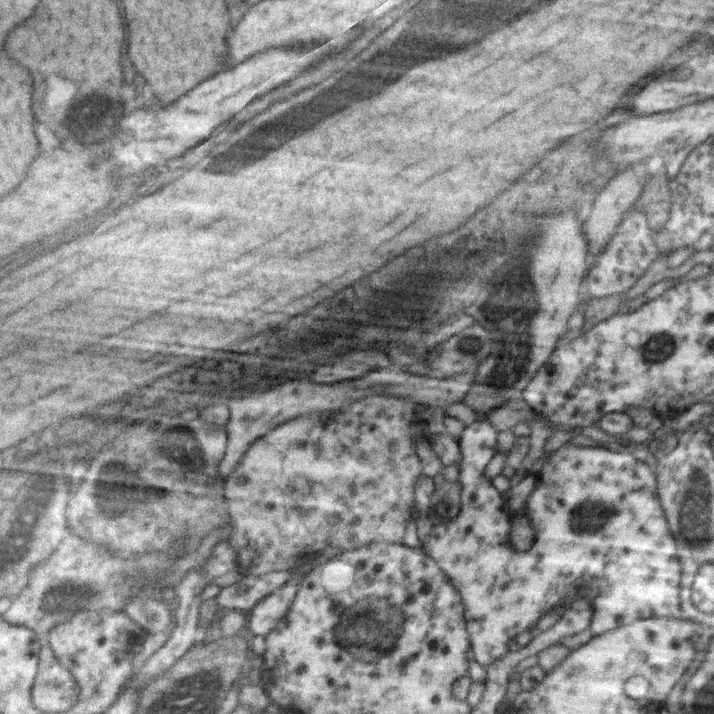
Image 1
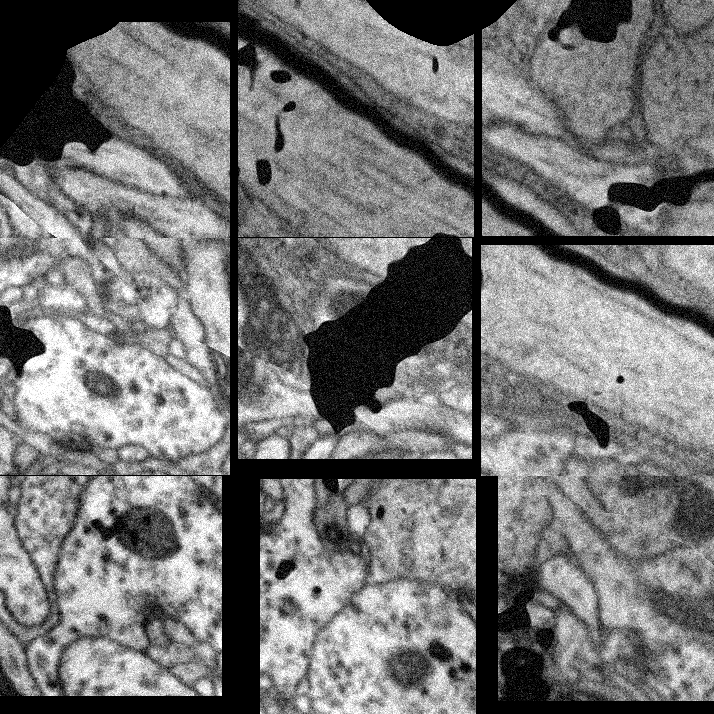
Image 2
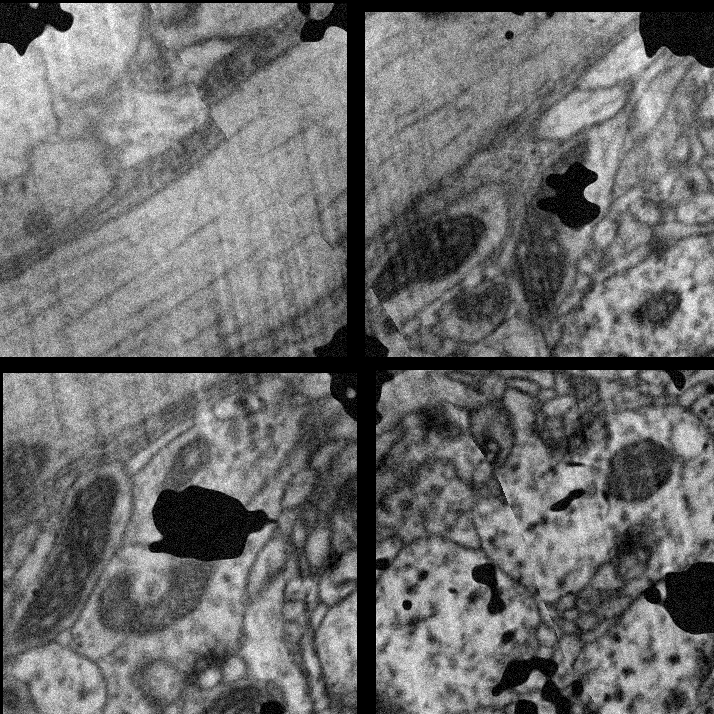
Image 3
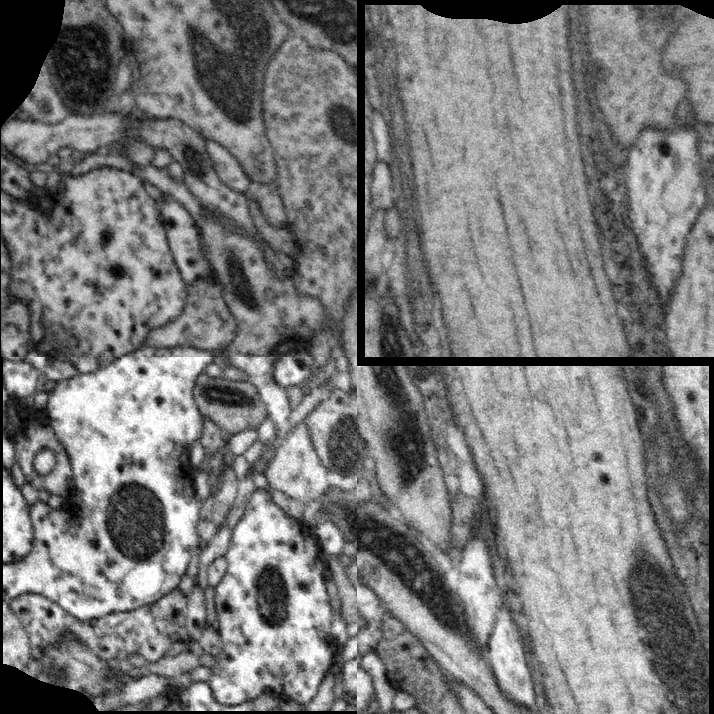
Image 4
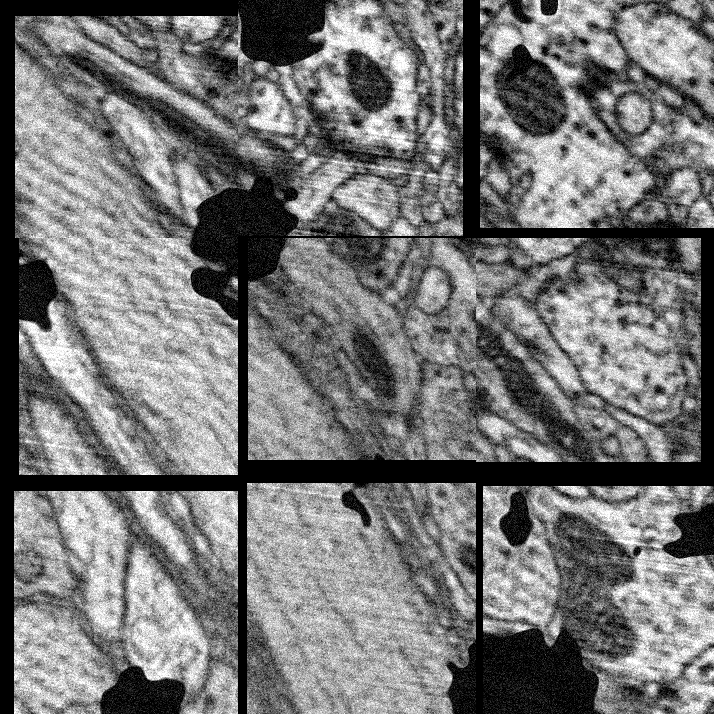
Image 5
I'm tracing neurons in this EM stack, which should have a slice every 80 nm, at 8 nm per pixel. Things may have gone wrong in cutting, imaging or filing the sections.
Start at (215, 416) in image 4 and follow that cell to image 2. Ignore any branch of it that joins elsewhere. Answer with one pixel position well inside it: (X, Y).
(331, 522)

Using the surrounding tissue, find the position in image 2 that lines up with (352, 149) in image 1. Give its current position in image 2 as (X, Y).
(444, 190)

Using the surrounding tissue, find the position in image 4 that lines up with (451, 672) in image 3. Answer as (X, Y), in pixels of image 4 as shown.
(46, 271)

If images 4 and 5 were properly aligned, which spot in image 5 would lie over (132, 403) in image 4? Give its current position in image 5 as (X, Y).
(575, 202)

